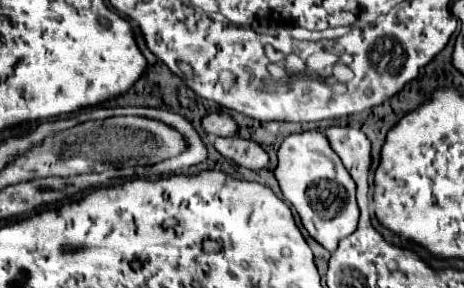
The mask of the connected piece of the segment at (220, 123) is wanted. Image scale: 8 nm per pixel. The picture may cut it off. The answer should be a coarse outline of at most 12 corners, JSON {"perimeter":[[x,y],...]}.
{"perimeter":[[211,113],[203,129],[217,137],[239,135],[239,125],[227,113]]}

